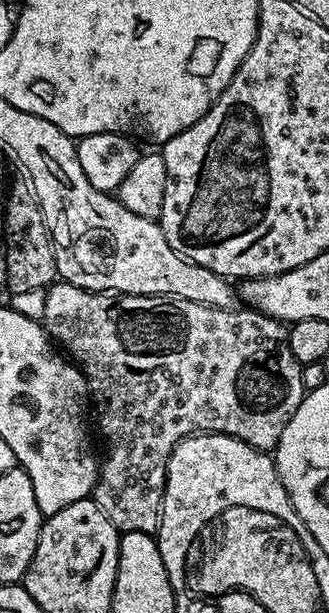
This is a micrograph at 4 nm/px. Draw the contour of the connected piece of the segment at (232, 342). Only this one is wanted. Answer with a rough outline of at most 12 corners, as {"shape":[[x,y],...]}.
{"shape":[[45,291],[105,442],[91,498],[161,526],[191,435],[272,452],[307,394],[256,309]]}

